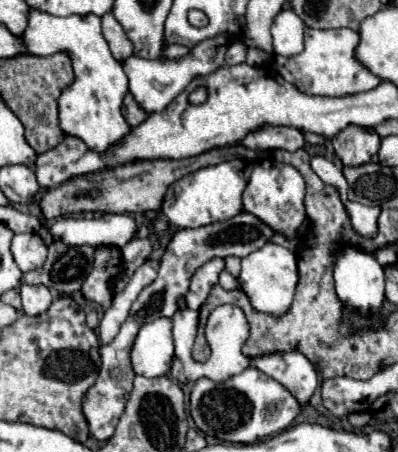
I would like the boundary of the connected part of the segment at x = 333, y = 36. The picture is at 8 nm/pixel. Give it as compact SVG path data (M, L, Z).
M306 28L304 52L294 58L288 58L284 66L278 66L278 72L284 76L284 80L296 84L300 92L308 92L316 96L346 96L346 94L372 90L382 80L356 58L358 42L360 42L360 34L350 28L336 28L336 30Z

